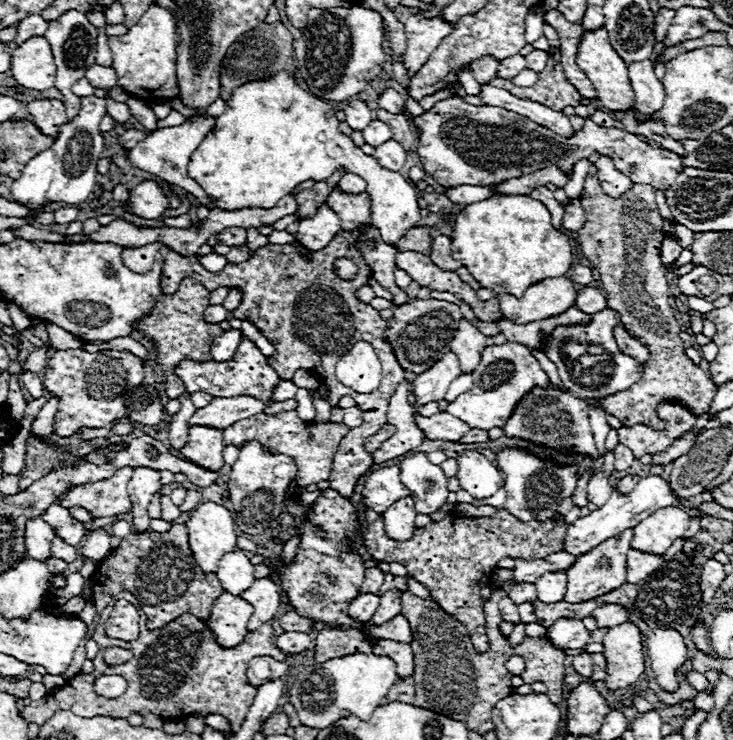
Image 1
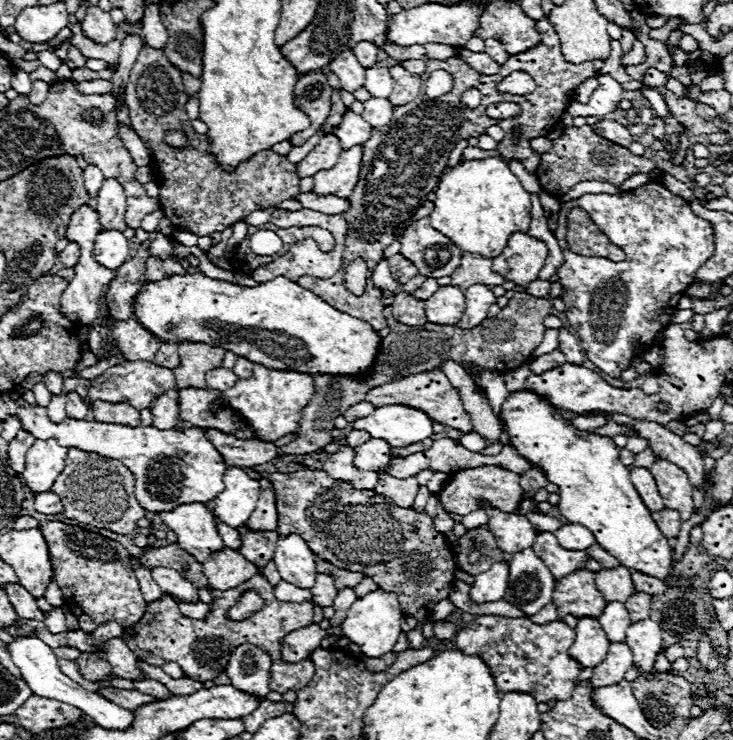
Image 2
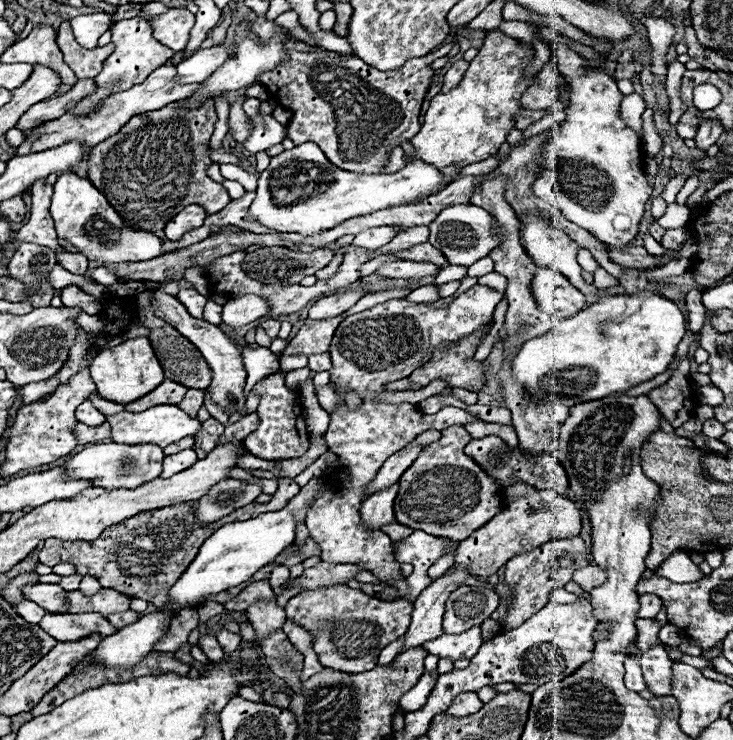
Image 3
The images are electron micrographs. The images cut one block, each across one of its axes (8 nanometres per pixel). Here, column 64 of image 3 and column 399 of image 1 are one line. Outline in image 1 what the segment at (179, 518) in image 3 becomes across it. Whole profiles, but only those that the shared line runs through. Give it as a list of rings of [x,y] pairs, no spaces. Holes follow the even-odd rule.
[[[364,508],[366,516],[366,530],[362,534],[362,542],[376,562],[400,562],[406,566],[408,576],[416,582],[424,584],[432,600],[438,606],[452,614],[458,622],[464,622],[472,644],[476,650],[488,650],[488,636],[484,628],[484,614],[482,614],[482,586],[490,586],[492,574],[502,558],[522,558],[522,560],[536,560],[548,554],[562,550],[566,524],[552,524],[548,522],[518,522],[506,510],[496,512],[494,516],[484,518],[466,518],[462,514],[446,516],[440,522],[430,522],[424,528],[414,530],[414,540],[398,542],[386,536],[382,526],[382,516],[376,514],[372,508]]]

